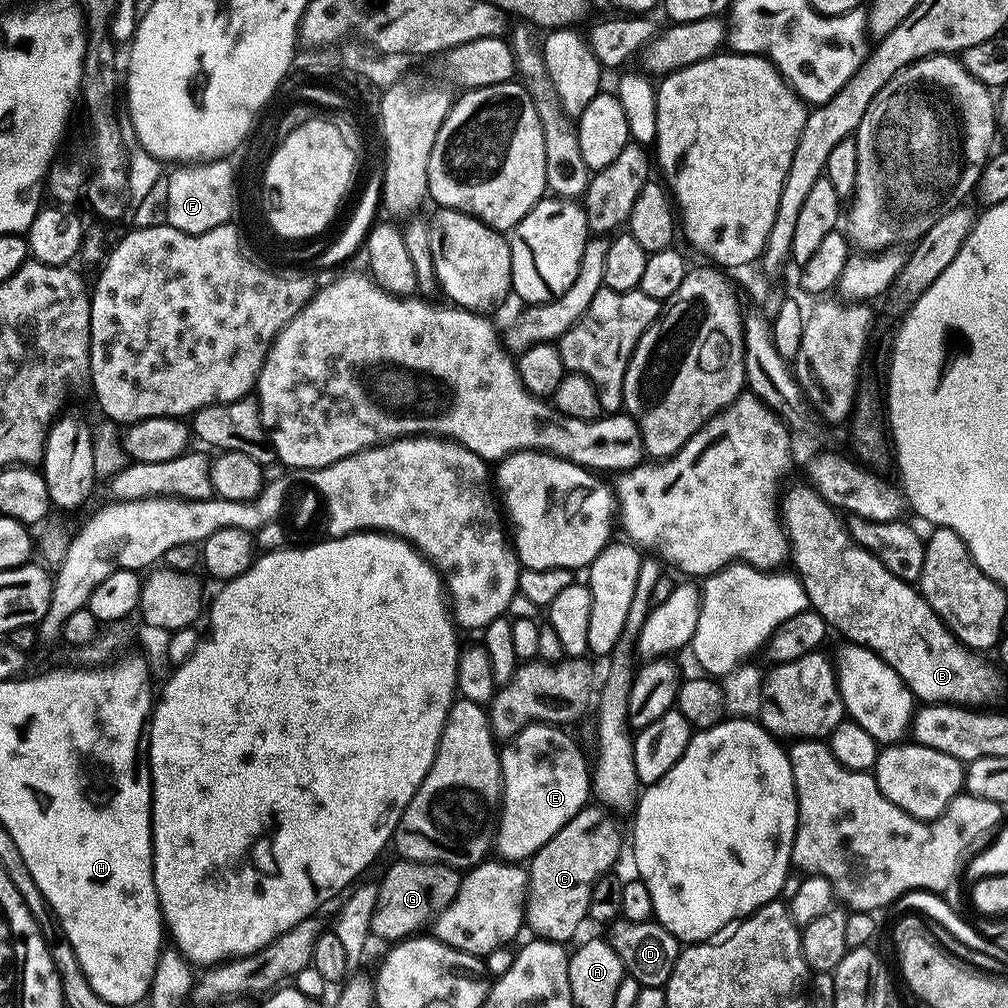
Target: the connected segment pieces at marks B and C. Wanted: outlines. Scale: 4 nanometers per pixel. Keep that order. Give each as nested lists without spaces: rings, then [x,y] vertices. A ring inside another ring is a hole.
[[[811,483],[796,484],[788,493],[781,495],[778,500],[778,515],[781,524],[784,525],[784,532],[788,536],[788,546],[790,549],[790,564],[793,564],[795,575],[798,577],[801,586],[806,590],[808,602],[811,611],[817,612],[823,618],[829,629],[841,632],[843,638],[850,644],[863,644],[869,648],[874,654],[878,654],[878,658],[882,658],[882,662],[886,662],[886,666],[890,666],[902,678],[902,682],[906,682],[906,686],[911,690],[913,697],[917,701],[924,704],[959,704],[961,706],[978,706],[982,700],[988,699],[996,692],[996,672],[983,660],[979,651],[968,648],[966,645],[957,640],[953,632],[942,622],[942,618],[932,607],[926,602],[926,598],[921,594],[919,587],[913,586],[909,581],[898,578],[894,574],[890,574],[890,570],[886,570],[886,566],[882,566],[882,562],[878,562],[878,558],[874,554],[870,554],[865,548],[857,545],[846,527],[846,520],[837,509],[832,507],[830,502],[826,502],[826,498],[822,498],[822,494],[816,492]]]
[[[589,803],[530,858],[526,924],[539,939],[568,942],[580,923],[588,920],[590,894],[596,883],[615,869],[620,847],[626,844],[625,837],[620,837],[619,822],[611,815],[616,817],[607,807]]]

